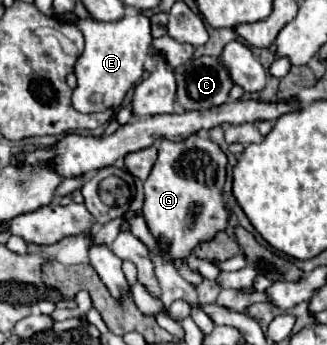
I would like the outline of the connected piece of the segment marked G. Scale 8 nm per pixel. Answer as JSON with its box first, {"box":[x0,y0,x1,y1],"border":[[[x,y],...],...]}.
{"box":[141,135,231,265],"border":[[[191,135],[179,143],[169,139],[159,143],[159,157],[145,181],[141,215],[151,235],[165,245],[165,251],[157,251],[163,261],[183,261],[187,265],[187,257],[193,255],[199,243],[213,241],[217,233],[229,227],[231,209],[223,199],[225,173],[227,157],[219,145],[207,137]]]}

